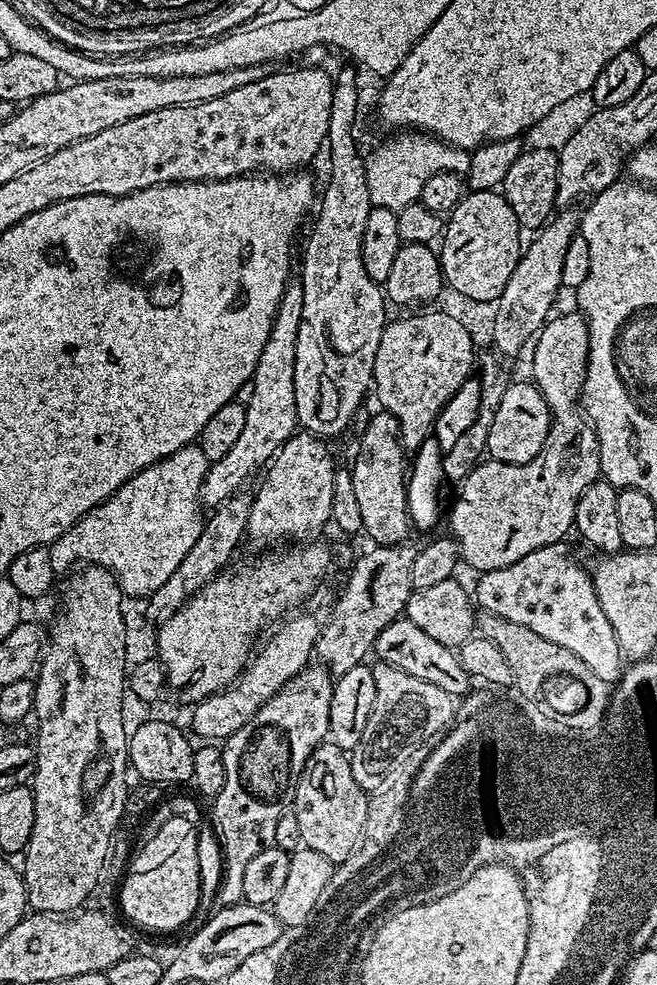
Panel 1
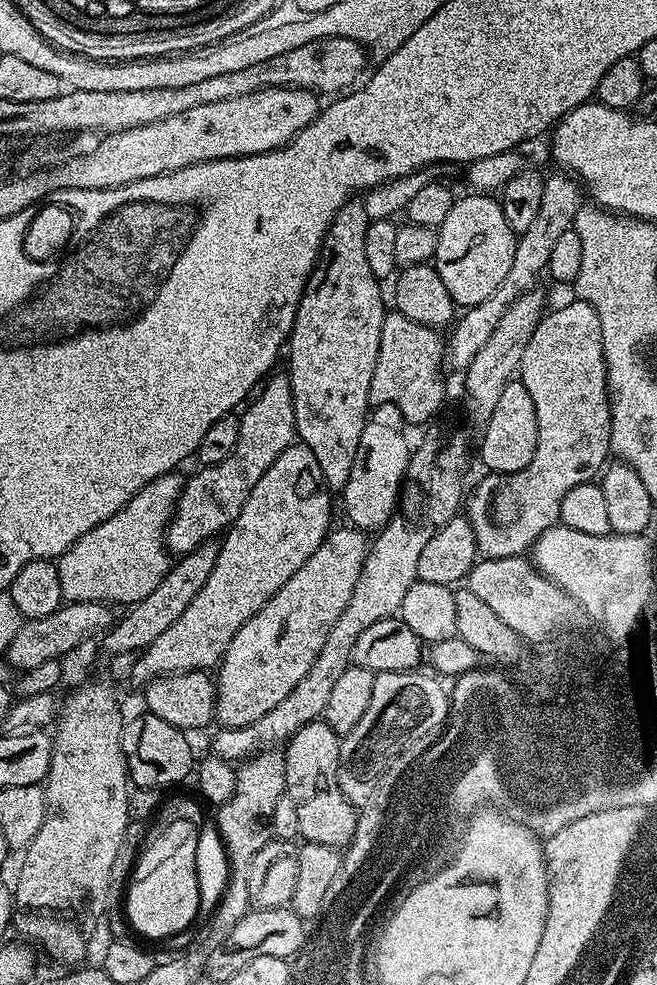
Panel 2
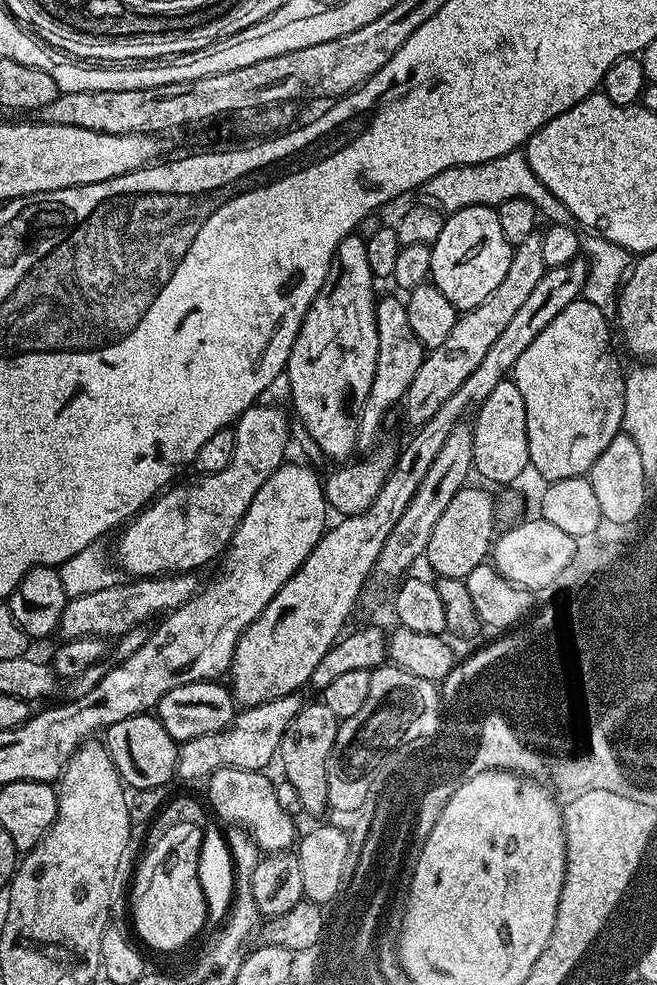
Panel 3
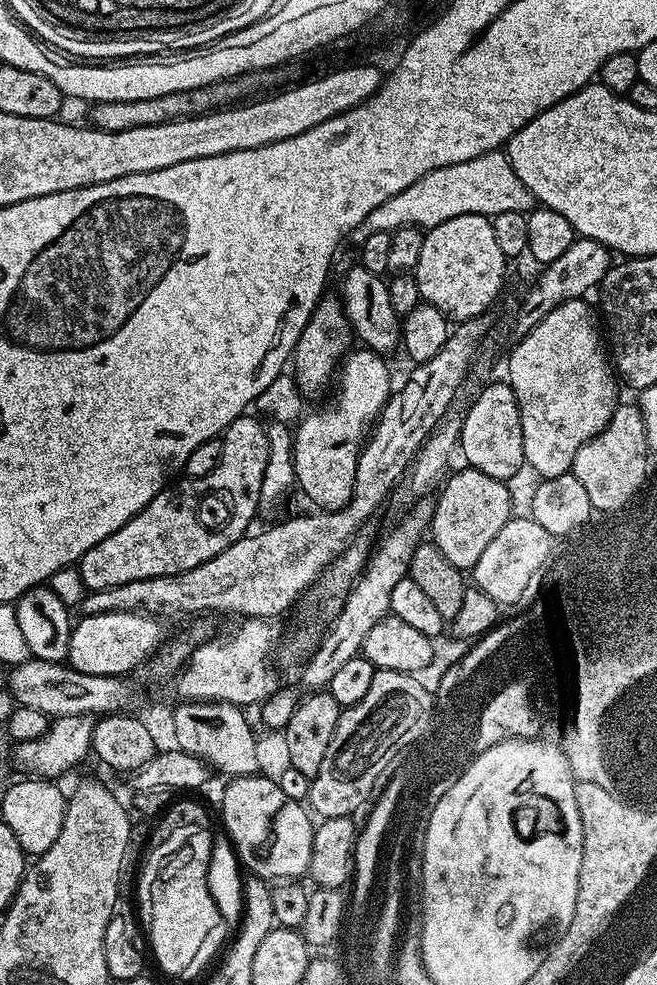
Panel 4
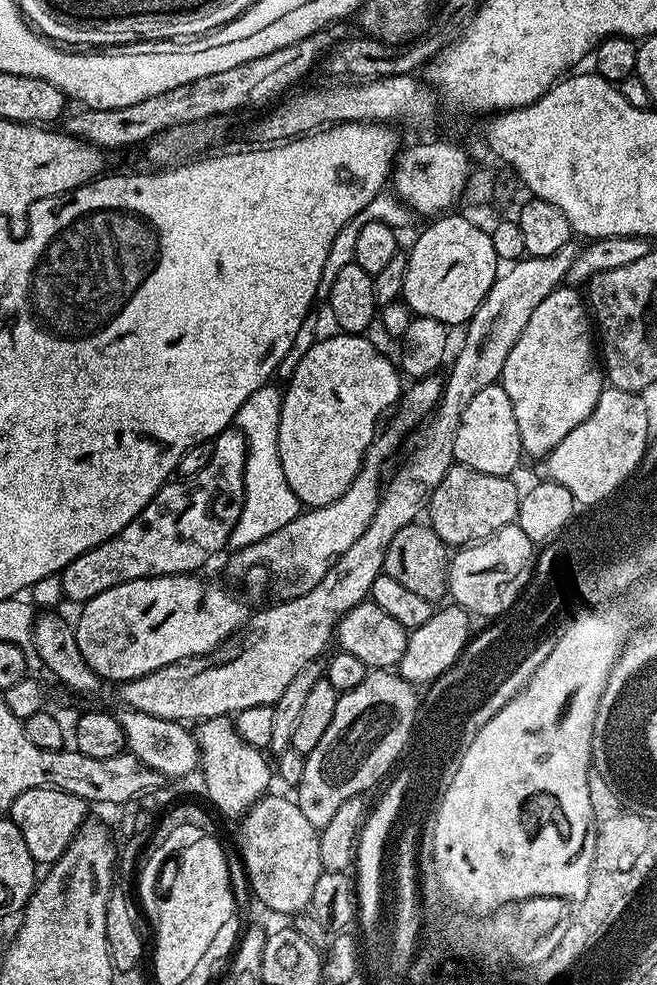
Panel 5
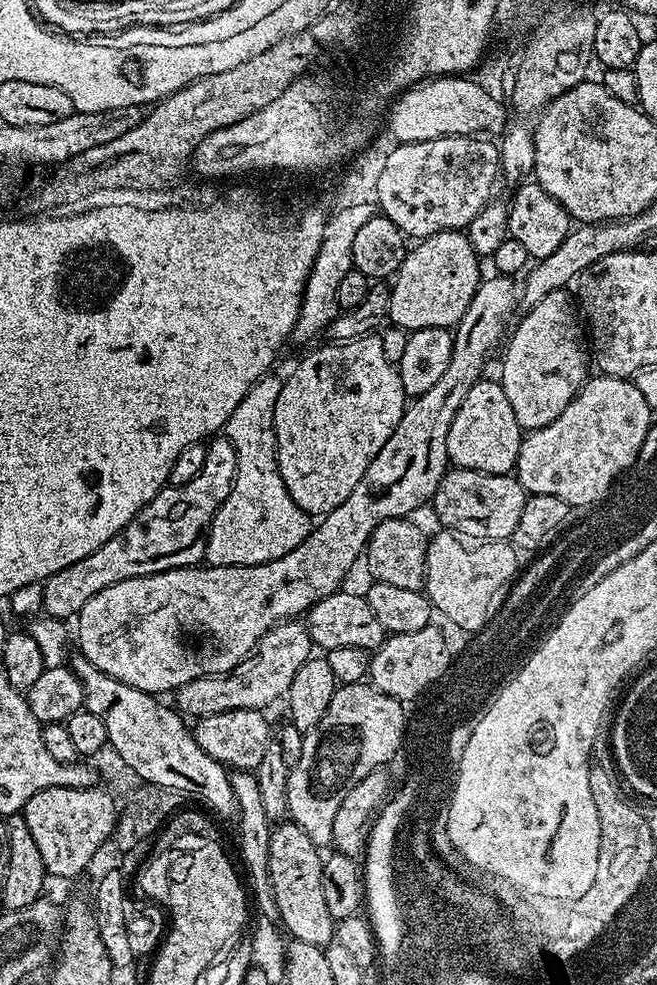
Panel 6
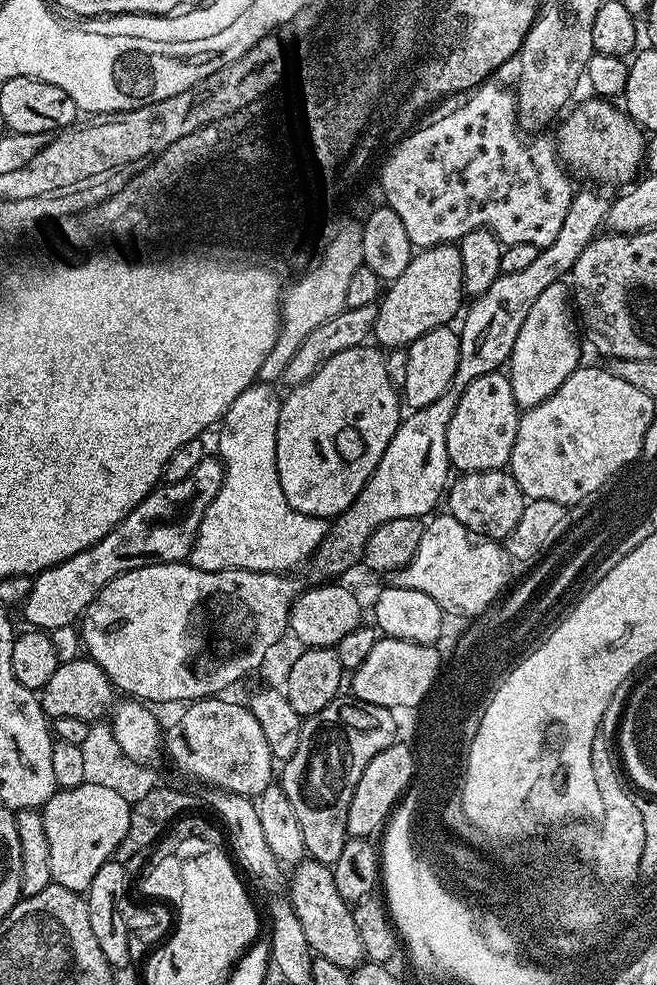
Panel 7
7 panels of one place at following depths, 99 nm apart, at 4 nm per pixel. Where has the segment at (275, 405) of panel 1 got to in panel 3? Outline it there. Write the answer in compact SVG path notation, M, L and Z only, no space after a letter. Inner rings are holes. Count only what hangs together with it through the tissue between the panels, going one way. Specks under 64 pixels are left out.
M264 403L253 404L236 421L234 458L230 458L226 470L209 476L197 475L196 480L188 480L185 484L173 483L128 521L119 533L120 545L116 554L114 550L114 560L128 571L129 577L192 574L197 571L195 568L212 559L215 561L227 549L250 502L254 502L254 494L262 490L262 482L266 482L287 457L284 455L288 452L289 413Z

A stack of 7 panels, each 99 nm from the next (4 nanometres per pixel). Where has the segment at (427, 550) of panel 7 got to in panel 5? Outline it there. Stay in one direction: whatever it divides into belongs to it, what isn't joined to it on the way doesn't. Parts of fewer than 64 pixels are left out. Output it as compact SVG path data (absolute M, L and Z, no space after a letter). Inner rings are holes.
M515 522L493 536L461 547L448 566L448 596L473 617L500 618L512 611L532 578L537 549Z

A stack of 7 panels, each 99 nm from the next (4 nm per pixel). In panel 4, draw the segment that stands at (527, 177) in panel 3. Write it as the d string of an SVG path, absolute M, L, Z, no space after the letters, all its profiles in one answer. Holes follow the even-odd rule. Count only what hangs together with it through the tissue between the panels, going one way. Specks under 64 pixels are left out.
M497 150L487 152L478 158L470 158L466 162L458 162L454 166L431 168L414 186L406 186L402 194L394 194L394 198L386 198L382 206L370 210L362 222L352 231L350 240L353 245L360 245L370 234L379 232L393 233L402 226L414 226L427 230L446 222L450 218L458 218L462 214L478 214L494 217L506 214L506 210L523 212L525 214L537 207L538 201L530 190L514 174L507 155Z

